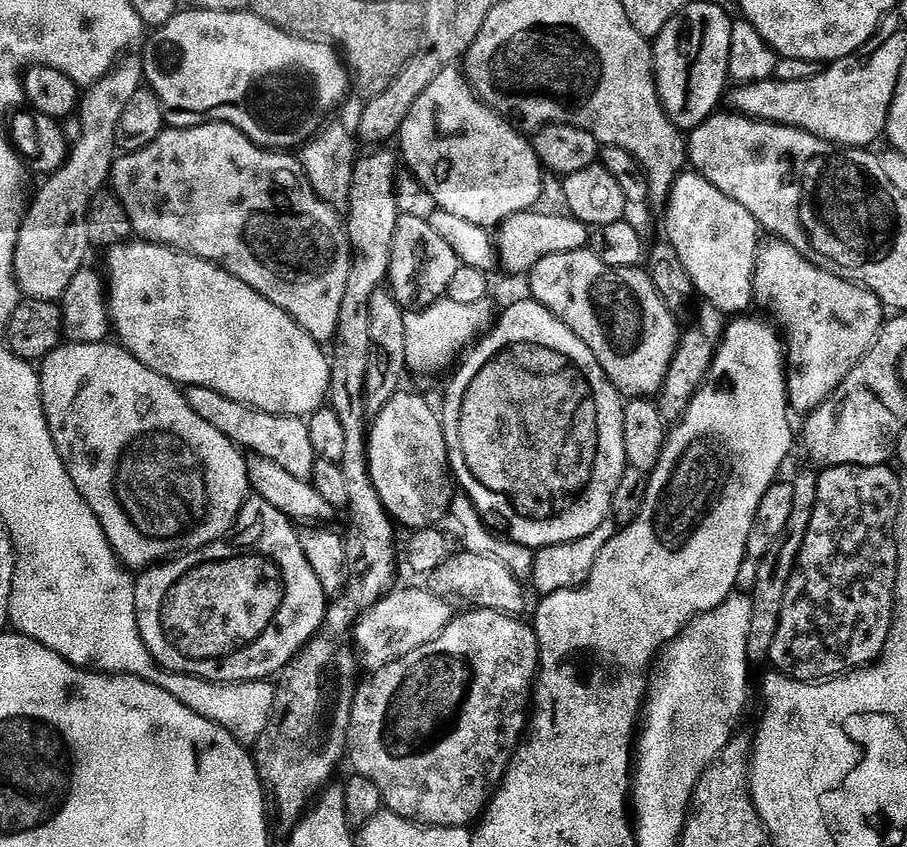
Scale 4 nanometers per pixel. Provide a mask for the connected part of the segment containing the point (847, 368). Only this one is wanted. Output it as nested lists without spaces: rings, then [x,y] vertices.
[[[769,240],[756,258],[754,296],[776,315],[775,323],[786,337],[791,411],[811,414],[836,393],[854,366],[862,363],[886,323],[886,309],[864,285],[835,276],[785,240]]]

